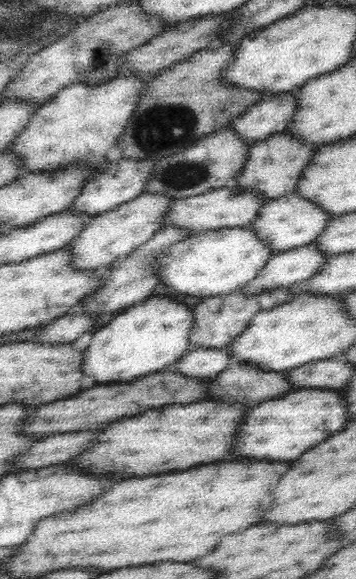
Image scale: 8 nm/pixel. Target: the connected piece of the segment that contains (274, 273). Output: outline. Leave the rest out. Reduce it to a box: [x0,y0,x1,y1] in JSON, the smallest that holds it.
[239,242,332,295]

